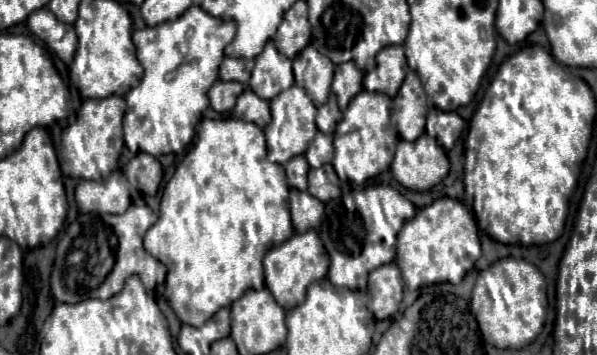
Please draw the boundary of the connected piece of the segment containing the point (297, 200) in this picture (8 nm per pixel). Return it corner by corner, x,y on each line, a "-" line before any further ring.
296,188
290,190
290,212
292,212
292,224
296,232
308,232
320,226
324,204
316,200
308,192
300,192

